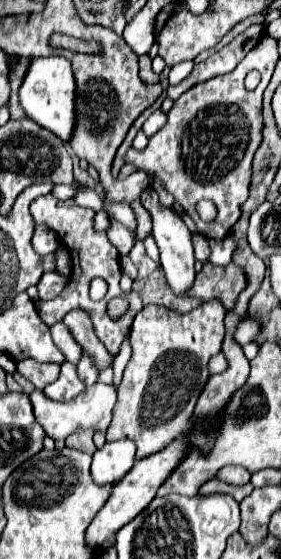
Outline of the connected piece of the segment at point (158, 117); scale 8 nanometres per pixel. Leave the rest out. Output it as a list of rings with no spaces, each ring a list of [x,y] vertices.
[[[155,110],[143,124],[142,130],[150,138],[165,125],[166,121],[167,116],[161,110]]]

